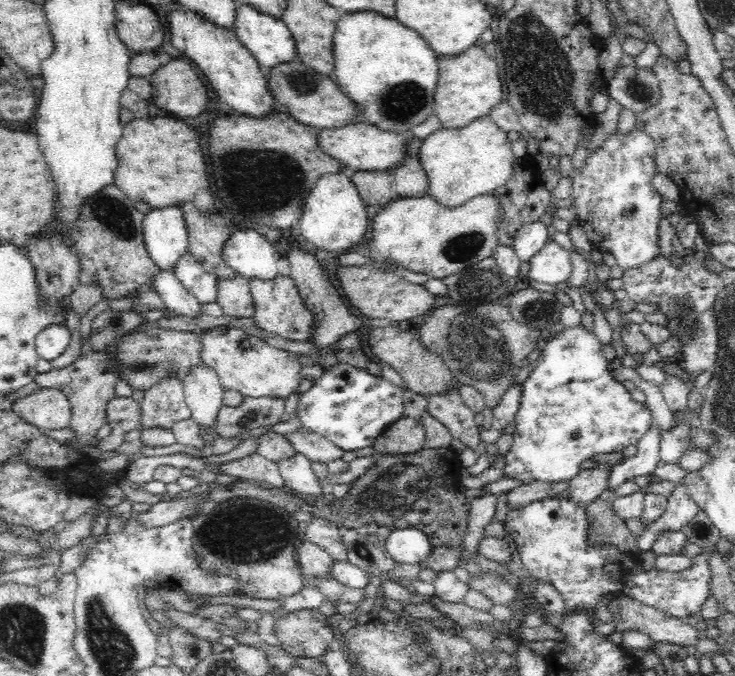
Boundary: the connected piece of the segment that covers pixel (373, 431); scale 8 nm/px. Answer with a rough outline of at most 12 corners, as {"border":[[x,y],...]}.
{"border":[[338,361],[299,394],[302,426],[373,446],[406,389]]}

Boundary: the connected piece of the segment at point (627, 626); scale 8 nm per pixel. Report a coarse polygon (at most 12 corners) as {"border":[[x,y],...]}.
{"border":[[627,596],[616,597],[615,630],[695,646],[699,630]]}

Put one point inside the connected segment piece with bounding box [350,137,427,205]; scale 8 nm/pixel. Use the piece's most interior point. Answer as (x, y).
(409, 179)

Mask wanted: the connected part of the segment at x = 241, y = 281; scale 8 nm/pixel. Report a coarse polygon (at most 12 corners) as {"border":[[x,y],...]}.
{"border":[[218,280],[217,303],[232,318],[253,316],[249,281]]}

